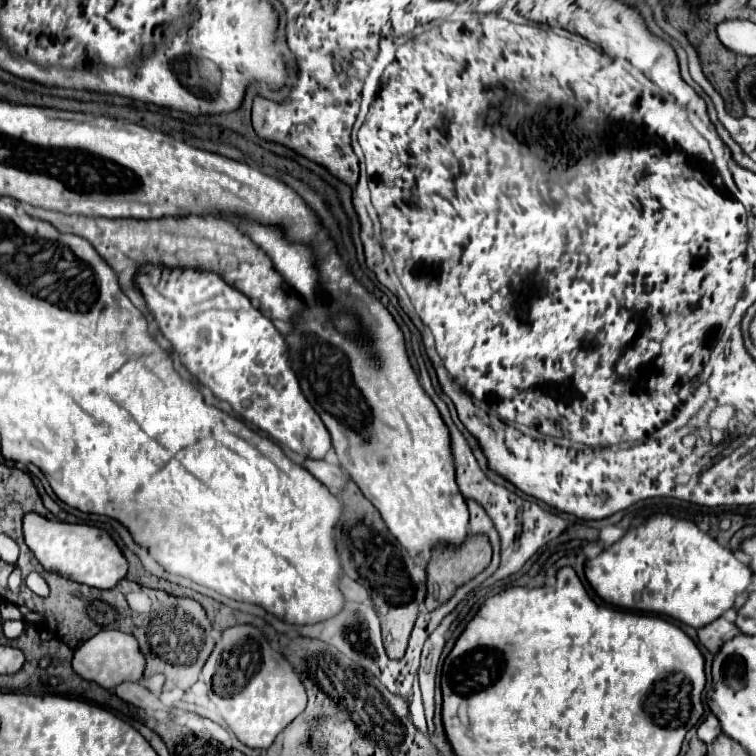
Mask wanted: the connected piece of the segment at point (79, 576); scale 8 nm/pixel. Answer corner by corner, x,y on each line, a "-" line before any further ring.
27,513
23,519
25,543
35,553
47,571
55,571
71,581
85,583
97,589
113,589
129,573
129,561
105,529
93,525
75,525
51,521
37,513

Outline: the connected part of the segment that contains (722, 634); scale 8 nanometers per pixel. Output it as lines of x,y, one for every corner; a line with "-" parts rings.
719,617
713,623
709,623
709,625
705,625
705,627
699,629
699,641
711,653
717,653
719,647
723,645
723,641
731,639
733,635
737,635
737,627
733,623
729,623
727,619
723,619
723,617

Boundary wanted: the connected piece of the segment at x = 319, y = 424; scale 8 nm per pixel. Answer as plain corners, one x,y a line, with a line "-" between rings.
159,267
139,275
139,289
149,303
159,331
173,343
181,363
199,379
203,387
209,387
211,393
217,399
227,401
241,419
247,419
259,429
271,433
291,451
311,459
325,457
331,449
331,437
327,435
327,429
315,409
307,403
305,395
299,395
295,373
287,367
287,347
283,343
283,335
273,327
271,319
263,317
261,311
251,305
245,295
239,295
233,287
223,285
223,281
209,271
159,271

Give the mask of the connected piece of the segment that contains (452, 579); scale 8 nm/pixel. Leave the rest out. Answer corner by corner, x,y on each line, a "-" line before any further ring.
479,533
479,535
467,535
465,541
459,547
447,545
447,543
437,543
431,549
431,557
427,563
427,597
425,597
425,607
431,611
431,607
439,607
439,603
447,601
455,587
467,583
473,579
477,573
481,573
491,561
491,543
489,537

